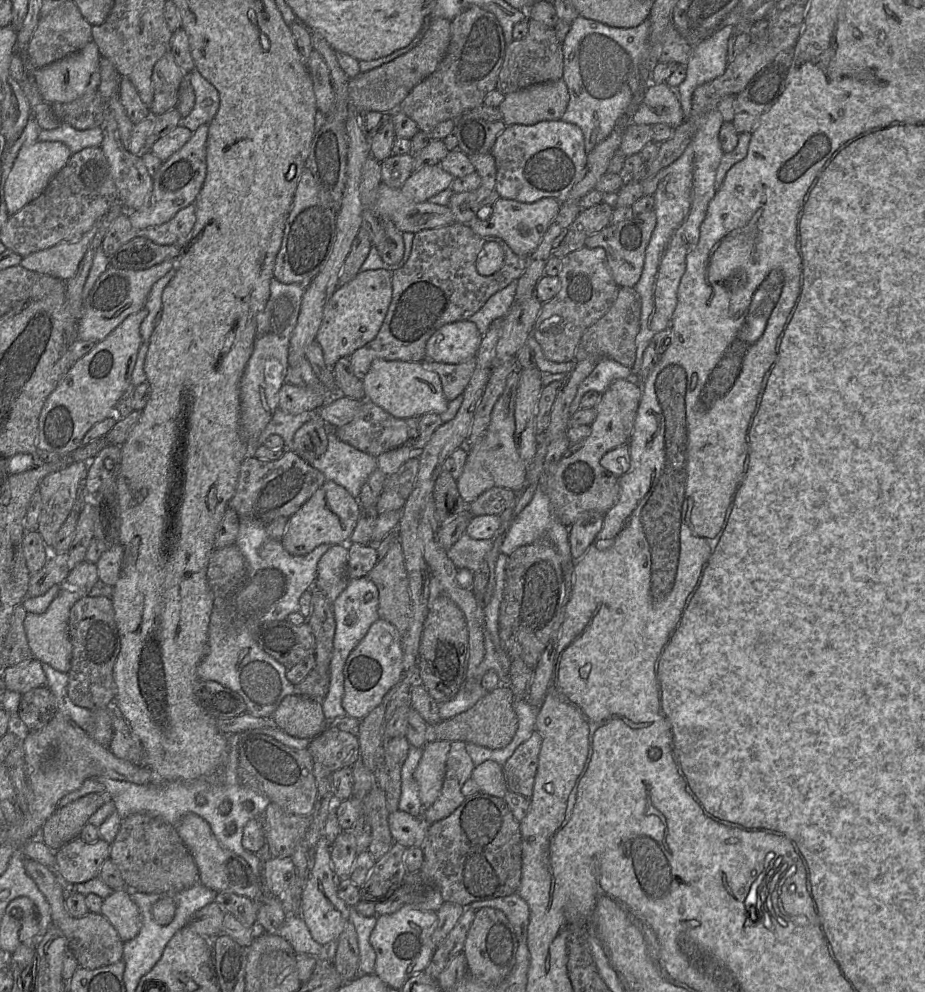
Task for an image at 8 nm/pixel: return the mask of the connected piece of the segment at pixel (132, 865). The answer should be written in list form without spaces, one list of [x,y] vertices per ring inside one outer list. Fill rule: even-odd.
[[[134,813],[121,819],[119,831],[110,844],[109,859],[120,870],[129,890],[173,895],[200,882],[198,868],[175,826],[146,813]]]

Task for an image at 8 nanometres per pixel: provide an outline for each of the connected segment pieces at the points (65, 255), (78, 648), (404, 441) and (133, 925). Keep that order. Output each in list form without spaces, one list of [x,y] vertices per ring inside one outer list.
[[[97,222],[79,240],[60,243],[25,256],[22,258],[20,266],[67,281],[75,276],[96,232]]]
[[[104,596],[81,597],[71,608],[68,633],[72,645],[68,696],[77,706],[94,711],[110,707],[117,693],[113,669],[121,650],[113,604]]]
[[[363,400],[354,419],[346,425],[334,427],[333,430],[339,440],[376,458],[394,448],[409,445],[410,439],[417,434],[418,422],[419,417],[398,419],[371,401]]]
[[[127,890],[113,891],[103,899],[101,915],[114,927],[123,942],[133,939],[141,927],[141,914]]]

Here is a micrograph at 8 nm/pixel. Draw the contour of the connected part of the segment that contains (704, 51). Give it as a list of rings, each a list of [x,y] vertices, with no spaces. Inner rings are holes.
[[[725,26],[714,32],[693,47],[693,52],[686,65],[687,74],[676,90],[685,119],[691,112],[694,90],[710,82],[725,72],[728,59],[728,40],[734,33],[734,26]]]

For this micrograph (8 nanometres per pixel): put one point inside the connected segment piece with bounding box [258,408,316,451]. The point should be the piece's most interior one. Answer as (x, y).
(285, 425)

